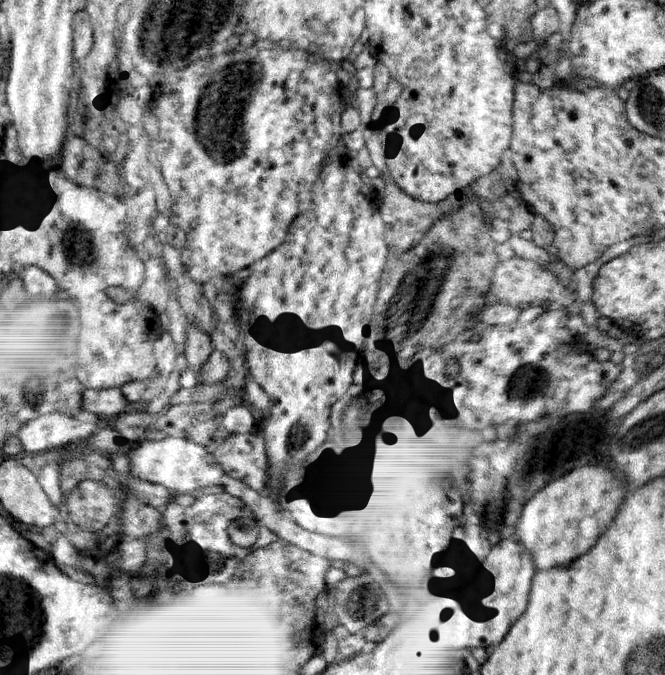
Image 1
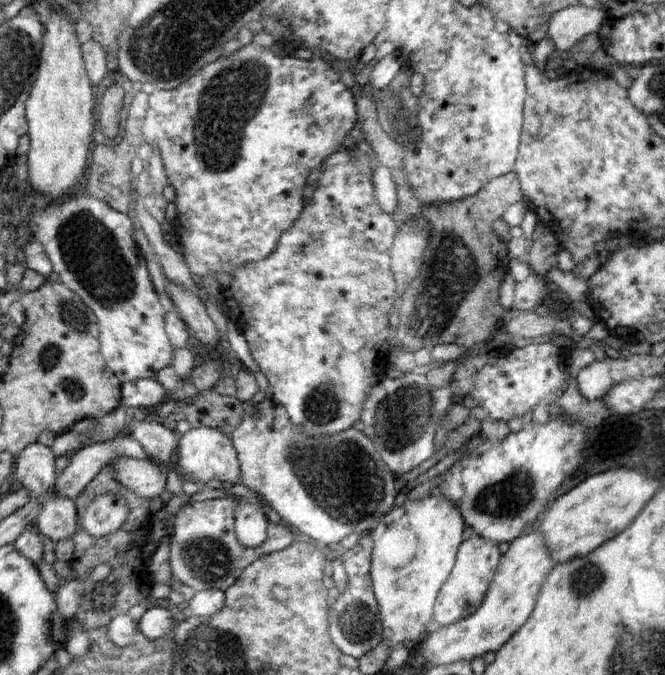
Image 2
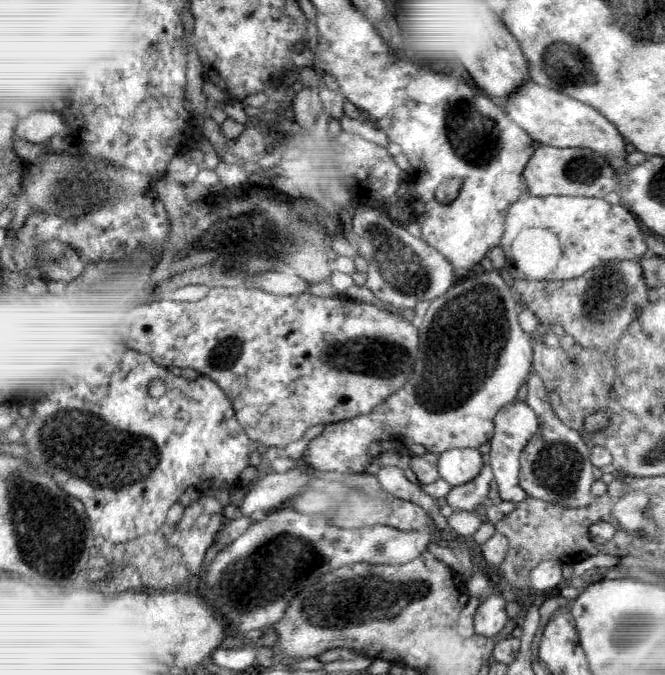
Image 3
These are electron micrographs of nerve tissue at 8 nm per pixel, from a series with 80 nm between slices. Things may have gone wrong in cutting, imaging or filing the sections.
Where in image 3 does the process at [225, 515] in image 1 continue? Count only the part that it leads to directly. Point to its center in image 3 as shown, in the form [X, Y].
[555, 469]

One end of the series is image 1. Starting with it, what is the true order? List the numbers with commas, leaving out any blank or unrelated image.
1, 2, 3

